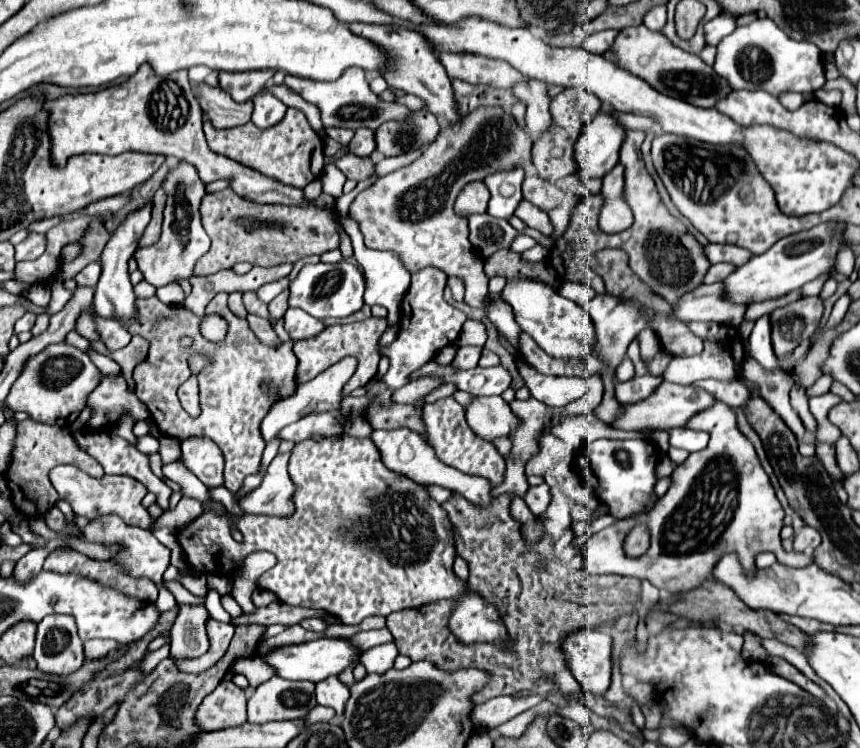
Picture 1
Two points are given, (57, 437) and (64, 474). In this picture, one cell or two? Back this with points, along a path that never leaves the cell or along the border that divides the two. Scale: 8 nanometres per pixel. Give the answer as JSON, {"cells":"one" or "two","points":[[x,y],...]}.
{"cells":"two","points":[[59,499],[58,493],[49,479],[49,473],[55,467],[62,464],[75,465],[75,467],[79,467],[79,469],[92,476]]}

